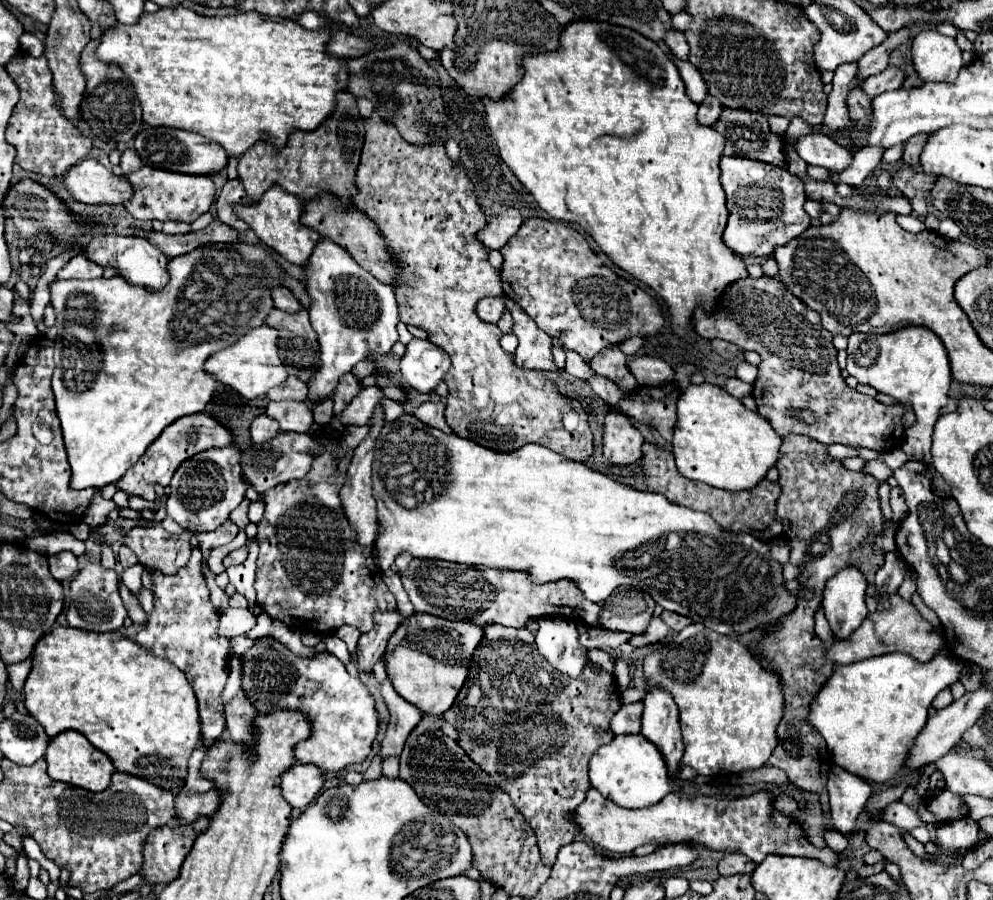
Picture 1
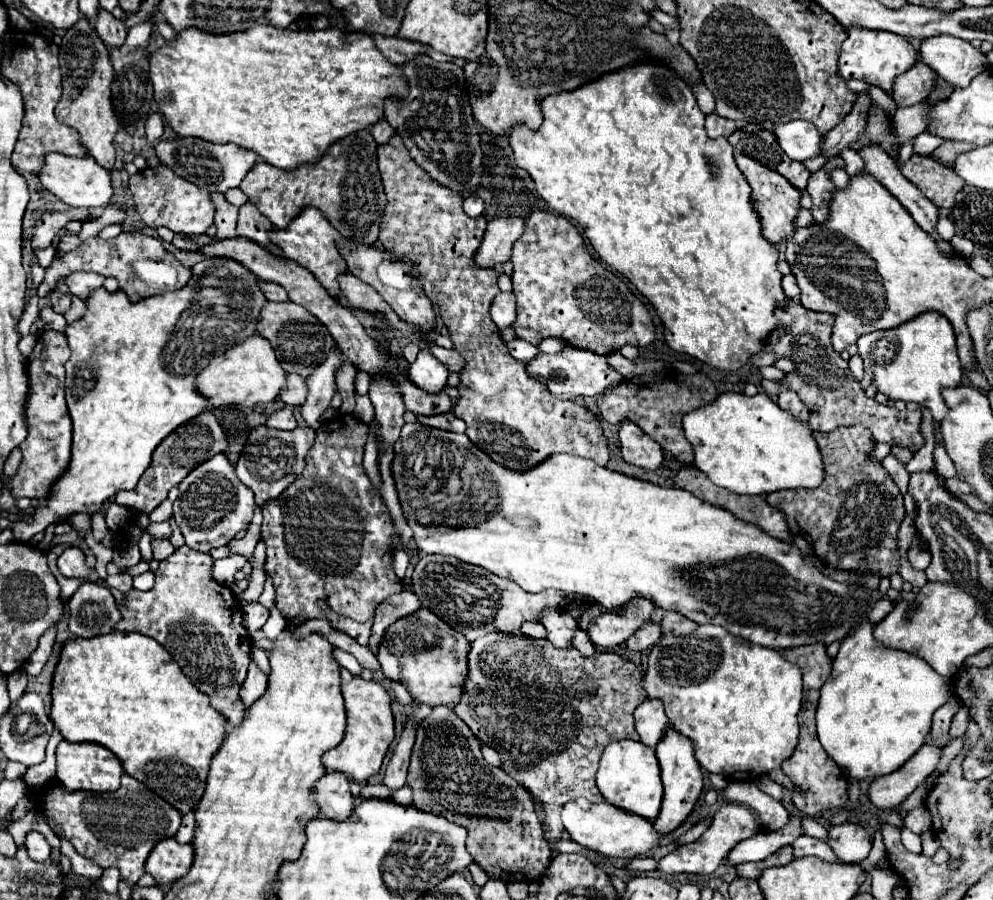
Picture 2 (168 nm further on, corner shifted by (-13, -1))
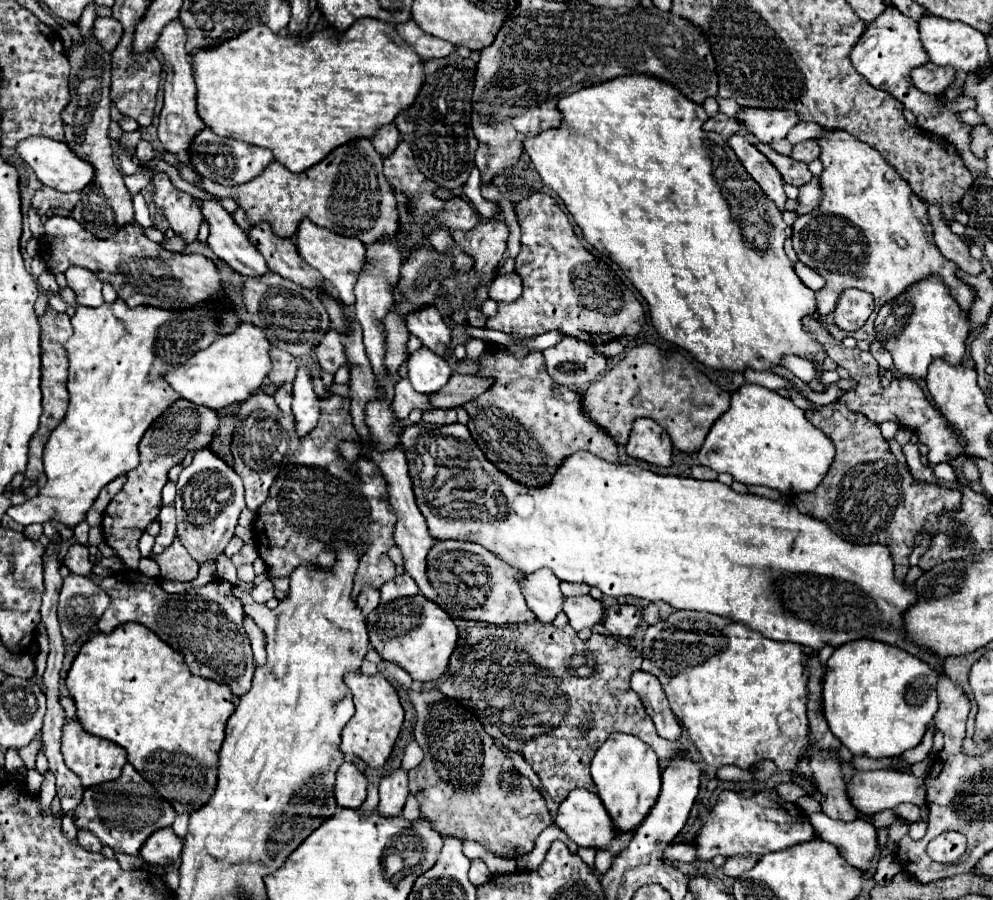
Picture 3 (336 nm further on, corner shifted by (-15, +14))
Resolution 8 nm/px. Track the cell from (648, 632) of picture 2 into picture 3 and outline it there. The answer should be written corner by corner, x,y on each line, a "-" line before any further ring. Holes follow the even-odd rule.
614,604
608,606
602,624
608,628
612,636
634,636
642,622
642,608
628,606
628,604

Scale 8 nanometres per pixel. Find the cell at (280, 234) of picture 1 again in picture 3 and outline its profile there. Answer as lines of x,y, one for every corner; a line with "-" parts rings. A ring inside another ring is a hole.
306,218
300,222
300,228
296,230
294,244
300,252
300,256
316,268
326,282
336,290
340,302
350,308
354,304
354,284
358,280
358,274
362,270
362,264
366,262
366,248
360,240
352,240
346,236
340,236
336,232
328,232
328,228
316,228
316,224
308,222

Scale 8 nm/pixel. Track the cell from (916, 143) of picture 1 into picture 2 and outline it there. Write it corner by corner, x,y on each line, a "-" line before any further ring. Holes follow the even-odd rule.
944,141
944,143
942,143
942,147
938,147
938,149
934,151
934,159
938,159
940,163
944,163
944,165
952,167
958,155
962,155
962,153
966,153
966,151
972,151
972,149
974,149
974,145
972,145
972,143

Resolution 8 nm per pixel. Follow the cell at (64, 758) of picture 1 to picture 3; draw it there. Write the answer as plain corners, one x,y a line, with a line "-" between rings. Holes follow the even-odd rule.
70,720
68,724
64,724
62,752
64,752
64,762
68,764
68,768
80,778
82,786
86,786
86,788
108,782
108,780
116,780
122,772
122,766
126,764
124,748
120,748
118,744
114,744
106,738
88,734
84,728
80,728
80,724
76,720

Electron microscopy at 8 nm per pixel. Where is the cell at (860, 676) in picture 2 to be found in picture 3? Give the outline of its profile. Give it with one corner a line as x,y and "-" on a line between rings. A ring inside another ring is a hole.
852,640
834,650
826,662
824,676
824,716
832,734
854,754
868,758
900,756
902,752
920,744
930,720
938,710
938,684
940,674
924,660
904,652
902,648
888,646
878,640

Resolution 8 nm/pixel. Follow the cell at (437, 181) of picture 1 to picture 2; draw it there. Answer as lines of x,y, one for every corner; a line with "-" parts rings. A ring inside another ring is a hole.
394,135
388,147
378,147
378,167
384,183
384,191
388,197
382,225
380,225
380,243
392,255
392,259
410,261
414,265
414,275
418,275
422,289
426,291
428,299
438,307
438,315
450,331
456,351
466,359
464,371
460,371
460,385
458,385
458,401
454,405
454,415
462,419
468,429
466,435
470,441
484,451
492,461
504,465
512,471
528,471
538,463
546,461
554,453
570,453
580,455
586,459
596,461
598,465
606,467
608,463
608,441
600,429
600,421
594,413
586,407
552,399
546,391
546,385
538,379
530,379
526,373
524,363
510,357
506,343
498,335
494,321
490,319
490,303
500,293
496,285
496,271
494,269
480,269
474,265
474,253
482,243
482,235
486,231
486,219
468,217
462,209
462,197
458,191
446,191
446,187
438,187
408,155
402,139

